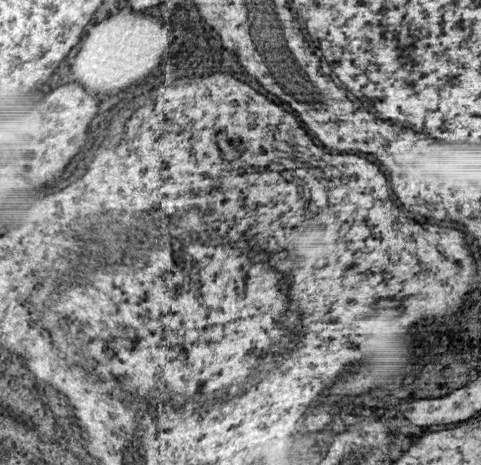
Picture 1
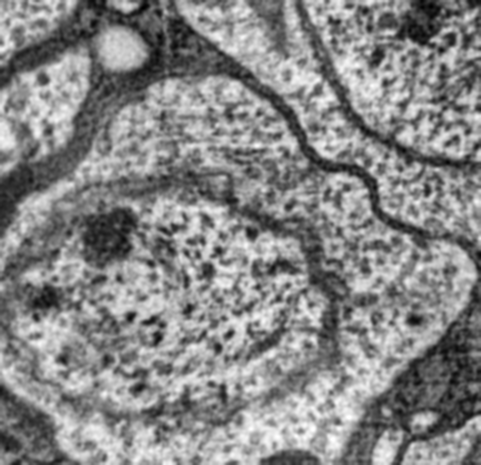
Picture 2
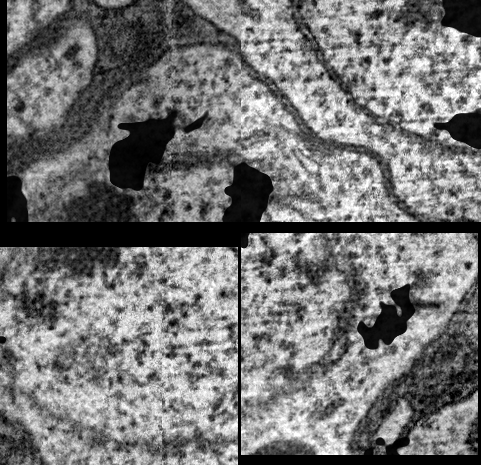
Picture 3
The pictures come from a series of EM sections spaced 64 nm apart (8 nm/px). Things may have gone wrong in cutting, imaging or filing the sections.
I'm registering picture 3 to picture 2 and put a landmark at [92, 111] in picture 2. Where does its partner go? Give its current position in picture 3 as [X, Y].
[98, 102]

